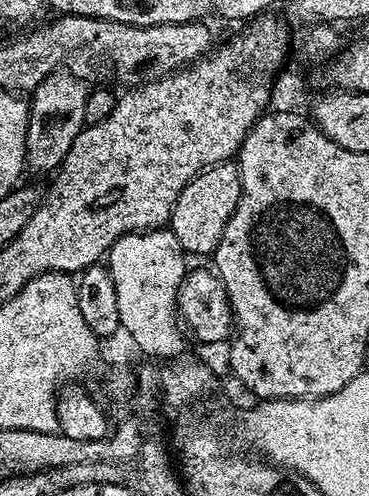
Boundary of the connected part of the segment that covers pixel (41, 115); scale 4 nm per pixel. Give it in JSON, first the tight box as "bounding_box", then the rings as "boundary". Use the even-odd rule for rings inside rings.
{"bounding_box":[26,70,87,173],"boundary":[[[59,70],[44,78],[40,86],[29,97],[30,117],[28,118],[28,134],[26,135],[26,166],[32,173],[53,173],[64,162],[72,142],[81,134],[86,119],[84,118],[84,102],[87,85],[84,86],[66,70]]]}

